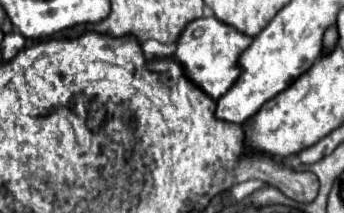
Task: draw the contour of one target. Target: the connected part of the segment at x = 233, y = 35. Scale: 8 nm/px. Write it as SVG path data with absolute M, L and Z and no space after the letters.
M202 17L192 21L184 29L184 33L178 39L174 59L184 67L186 75L202 91L206 91L214 99L220 99L240 77L242 69L238 61L240 61L240 55L250 47L250 43L252 43L252 37L248 37L246 33L240 33L232 25L226 25L216 17L208 17L208 19Z

